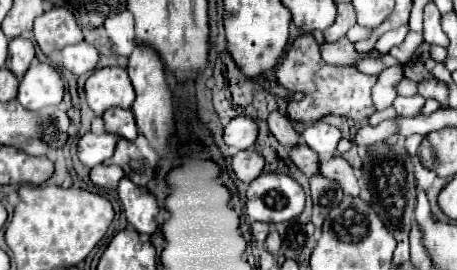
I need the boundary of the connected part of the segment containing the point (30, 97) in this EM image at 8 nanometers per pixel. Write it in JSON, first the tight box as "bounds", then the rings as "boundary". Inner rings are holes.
{"bounds":[17,60,63,110],"boundary":[[[35,60],[19,84],[17,100],[29,110],[57,106],[63,100],[63,80],[59,72],[51,64]]]}

